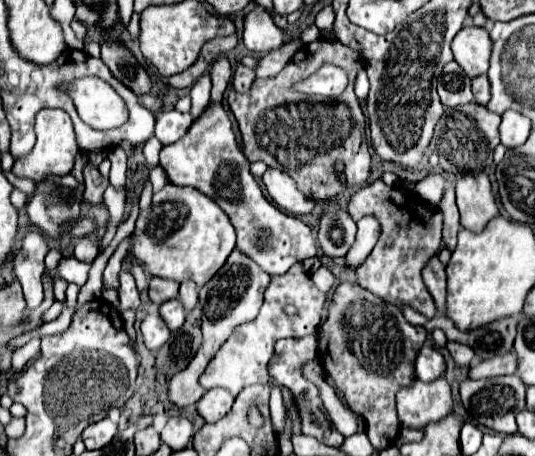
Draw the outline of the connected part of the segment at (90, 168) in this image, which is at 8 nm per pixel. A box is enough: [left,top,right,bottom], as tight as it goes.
[82,163,108,205]

